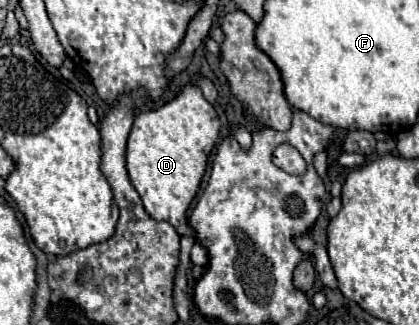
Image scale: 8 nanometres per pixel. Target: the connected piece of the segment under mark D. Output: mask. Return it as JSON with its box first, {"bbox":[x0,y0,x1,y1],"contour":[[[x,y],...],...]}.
{"bbox":[126,85,220,235],"contour":[[[194,85],[184,87],[166,105],[134,117],[126,145],[126,169],[130,181],[140,193],[148,215],[160,221],[168,221],[178,229],[178,233],[190,235],[186,225],[186,211],[198,193],[208,155],[218,139],[218,129],[220,121],[216,109]]]}

